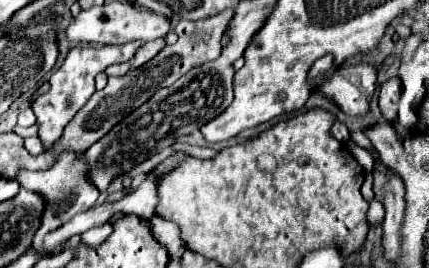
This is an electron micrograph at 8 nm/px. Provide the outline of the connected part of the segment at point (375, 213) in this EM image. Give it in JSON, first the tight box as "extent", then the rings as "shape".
{"extent":[367,198,385,226],"shape":[[[374,198],[369,203],[369,210],[367,214],[368,224],[370,226],[377,226],[383,223],[385,210],[383,205]]]}

